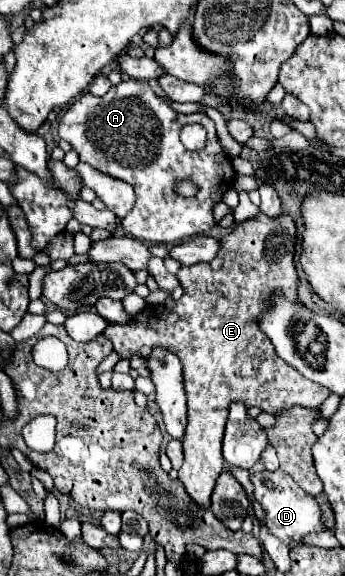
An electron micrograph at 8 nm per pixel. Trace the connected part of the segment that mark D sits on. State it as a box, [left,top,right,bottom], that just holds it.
[251,471,327,549]

